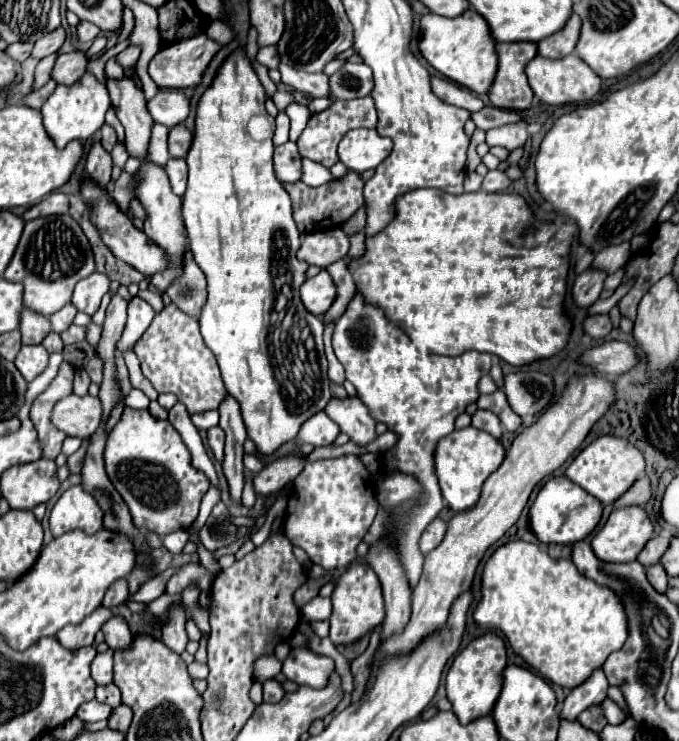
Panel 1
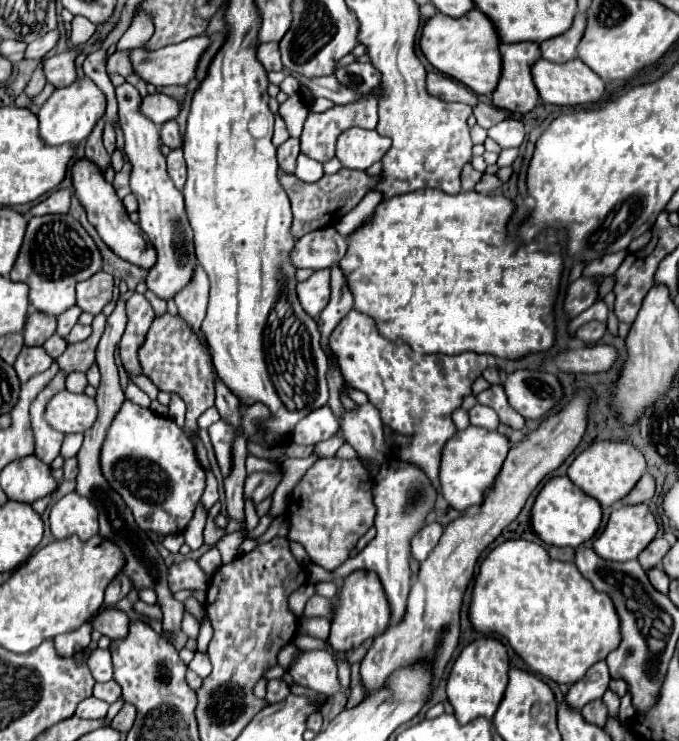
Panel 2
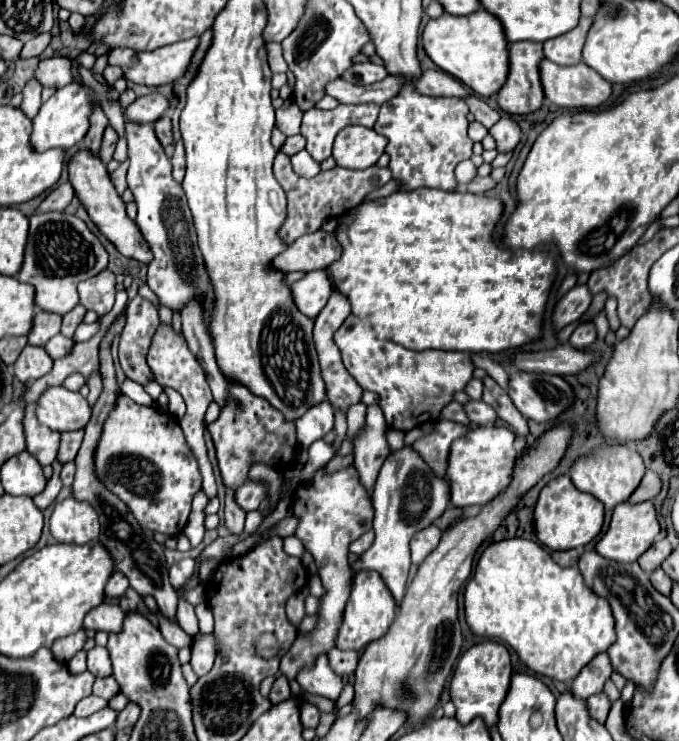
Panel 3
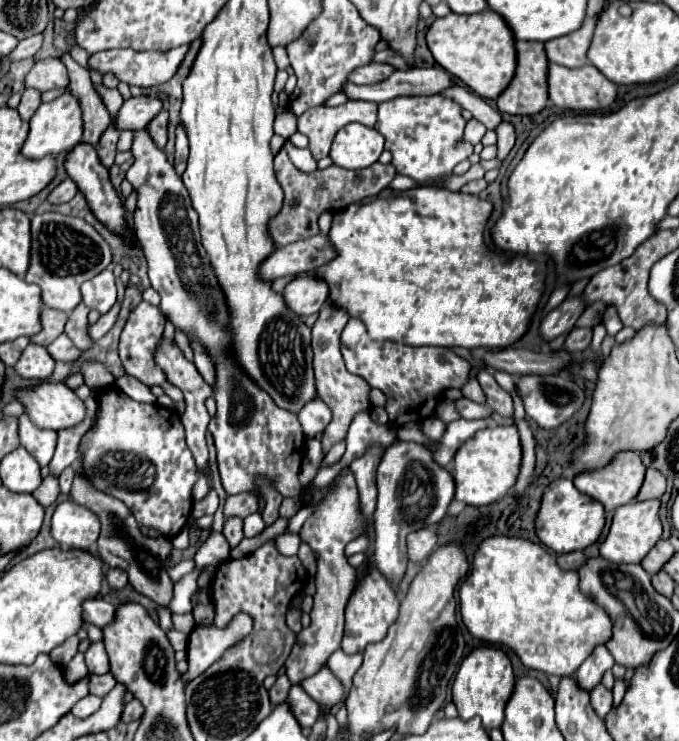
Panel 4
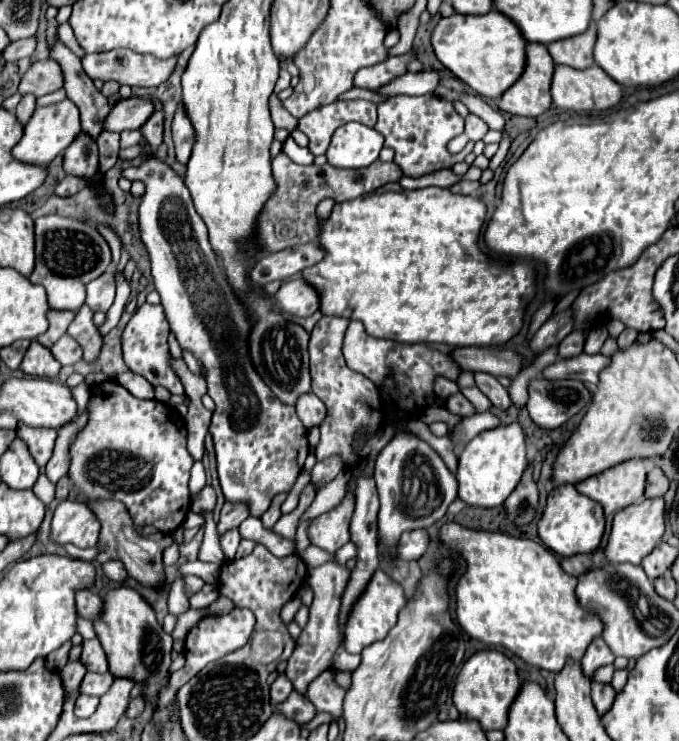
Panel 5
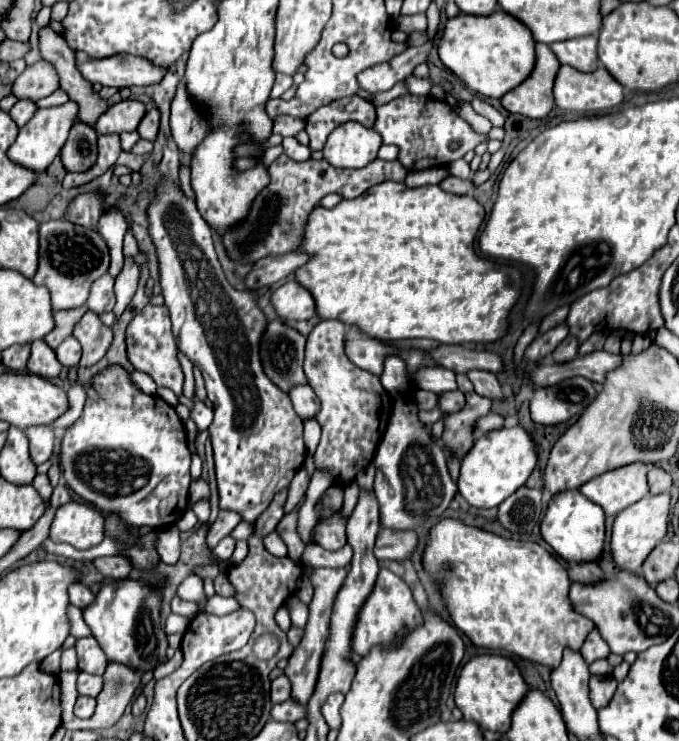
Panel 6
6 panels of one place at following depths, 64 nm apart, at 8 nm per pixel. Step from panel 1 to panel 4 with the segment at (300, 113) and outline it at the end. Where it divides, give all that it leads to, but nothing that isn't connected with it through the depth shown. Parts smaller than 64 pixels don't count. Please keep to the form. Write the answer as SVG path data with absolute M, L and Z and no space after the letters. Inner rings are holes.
M286 110L284 116L276 116L274 134L282 136L284 140L288 140L294 132L296 132L296 116L294 116L290 110Z

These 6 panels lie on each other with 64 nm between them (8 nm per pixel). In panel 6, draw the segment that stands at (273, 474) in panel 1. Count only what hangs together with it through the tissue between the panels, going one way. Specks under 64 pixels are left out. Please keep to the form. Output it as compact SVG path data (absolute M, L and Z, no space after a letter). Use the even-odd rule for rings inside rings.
M220 512L216 522L210 524L210 530L206 532L206 548L212 550L224 536L232 532L232 528L240 522L240 516L236 512Z

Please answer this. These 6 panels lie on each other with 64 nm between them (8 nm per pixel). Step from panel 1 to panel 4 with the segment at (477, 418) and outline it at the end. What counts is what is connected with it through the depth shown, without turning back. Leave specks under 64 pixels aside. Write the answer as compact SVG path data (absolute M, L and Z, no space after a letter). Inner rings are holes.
M458 398L454 400L456 404L456 410L460 414L460 418L468 418L468 420L474 420L474 418L488 418L492 414L492 408L488 408L488 404L476 404L468 398Z

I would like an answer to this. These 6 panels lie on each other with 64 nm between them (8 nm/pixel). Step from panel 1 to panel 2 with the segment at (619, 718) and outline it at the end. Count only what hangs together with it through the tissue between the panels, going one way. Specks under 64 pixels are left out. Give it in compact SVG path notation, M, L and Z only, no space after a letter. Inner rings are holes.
M610 688L606 690L606 694L602 696L602 700L604 700L604 704L608 706L608 712L610 712L610 716L618 716L618 706L620 706L620 696L616 694L616 692L612 692Z

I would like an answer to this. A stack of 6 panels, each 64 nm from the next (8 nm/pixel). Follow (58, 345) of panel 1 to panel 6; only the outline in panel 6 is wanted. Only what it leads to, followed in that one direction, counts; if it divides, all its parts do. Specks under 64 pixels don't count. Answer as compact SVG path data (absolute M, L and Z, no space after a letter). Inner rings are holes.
M74 336L66 338L66 340L64 340L64 342L58 346L56 356L58 356L60 364L62 364L62 366L66 366L66 368L70 368L70 366L78 364L78 362L80 362L80 356L82 356L80 342L78 342Z

